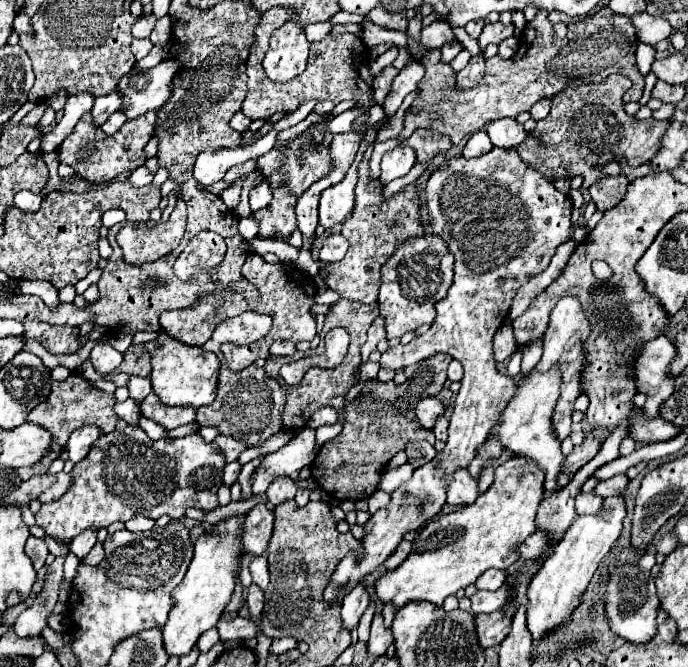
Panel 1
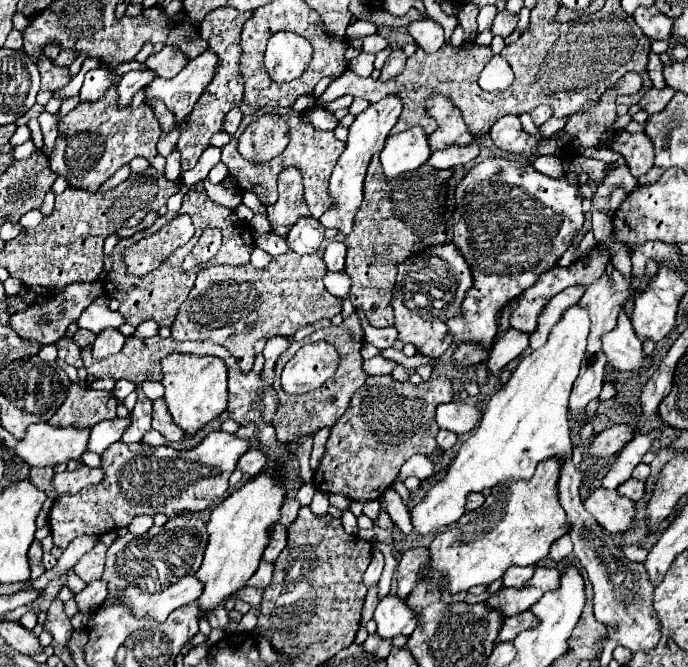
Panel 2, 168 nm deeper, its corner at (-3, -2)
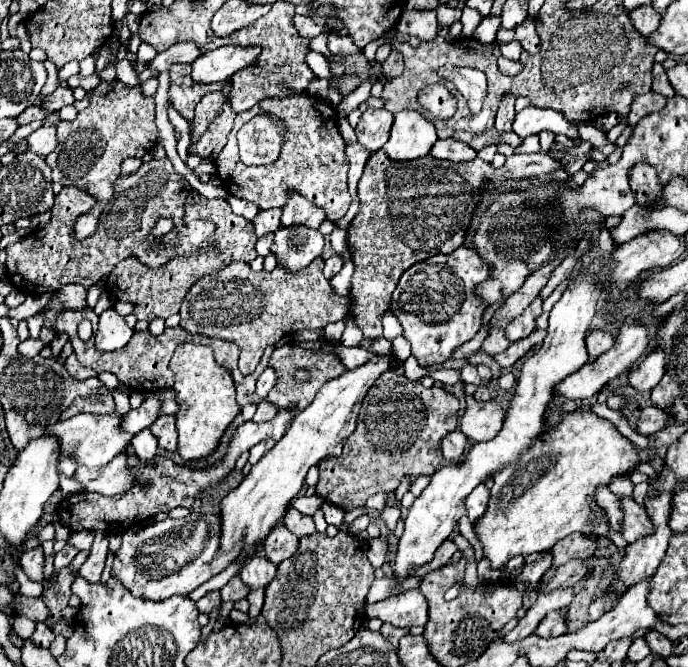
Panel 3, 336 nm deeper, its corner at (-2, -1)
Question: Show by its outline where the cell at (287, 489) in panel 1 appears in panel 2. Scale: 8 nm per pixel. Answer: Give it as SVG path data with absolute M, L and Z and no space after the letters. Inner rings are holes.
M291 498L291 500L285 500L283 502L283 508L281 508L281 520L285 526L289 526L295 518L297 518L297 510L299 510L299 500L297 498Z

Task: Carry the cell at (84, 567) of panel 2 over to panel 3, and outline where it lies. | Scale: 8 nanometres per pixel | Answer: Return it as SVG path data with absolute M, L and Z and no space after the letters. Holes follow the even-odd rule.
M96 531L96 539L90 549L90 557L80 567L80 575L90 583L98 583L100 575L104 571L104 565L106 565L106 555L108 555L108 535L102 531Z

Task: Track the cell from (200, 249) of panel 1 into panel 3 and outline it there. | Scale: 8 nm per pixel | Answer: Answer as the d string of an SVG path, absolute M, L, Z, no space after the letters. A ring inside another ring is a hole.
M166 157L152 159L150 163L144 163L136 173L120 175L116 179L114 197L100 215L98 231L84 241L76 241L70 235L74 221L80 213L94 207L96 199L78 187L64 187L60 195L56 195L52 219L44 225L44 229L30 231L28 237L6 247L8 279L16 289L38 297L46 291L58 291L68 283L92 287L122 259L128 257L136 257L142 265L158 269L178 255L191 255L199 251L201 244L214 240L216 227L205 220L192 221L189 225L184 223L184 199L188 193L190 185L186 177L178 175ZM162 215L173 221L173 228L178 234L174 245L156 245L156 237L150 235Z

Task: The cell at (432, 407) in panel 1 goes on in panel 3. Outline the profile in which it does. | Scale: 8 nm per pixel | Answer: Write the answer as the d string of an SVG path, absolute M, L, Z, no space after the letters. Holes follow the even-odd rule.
M466 395L466 413L460 419L462 433L472 441L490 441L504 423L504 409L494 401L476 401L472 395Z

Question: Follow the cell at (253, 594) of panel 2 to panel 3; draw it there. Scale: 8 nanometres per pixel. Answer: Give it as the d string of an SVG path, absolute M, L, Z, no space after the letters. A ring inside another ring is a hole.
M234 577L232 581L228 581L228 583L220 589L222 601L238 601L238 599L246 599L248 593L250 593L250 587L246 587L246 585L242 583L240 577Z

